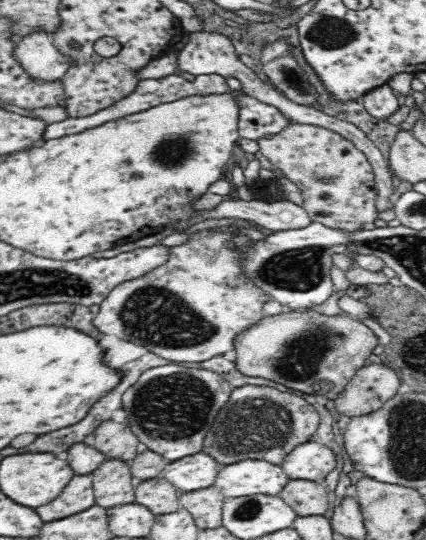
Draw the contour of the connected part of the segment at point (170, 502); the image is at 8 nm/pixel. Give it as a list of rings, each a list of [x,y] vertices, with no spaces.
[[[163,477],[138,481],[134,487],[135,501],[150,509],[156,516],[179,509],[179,490]]]

